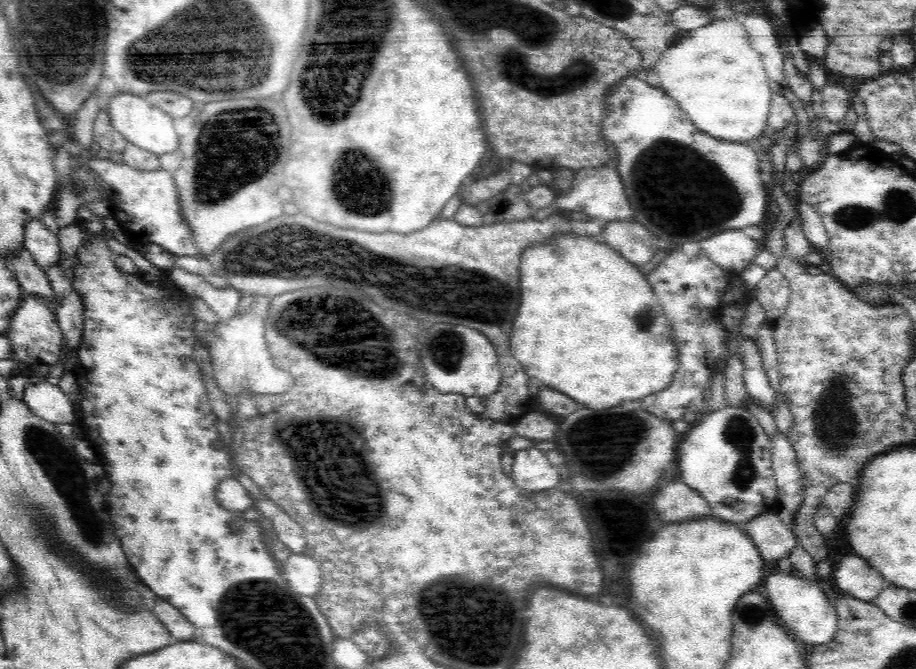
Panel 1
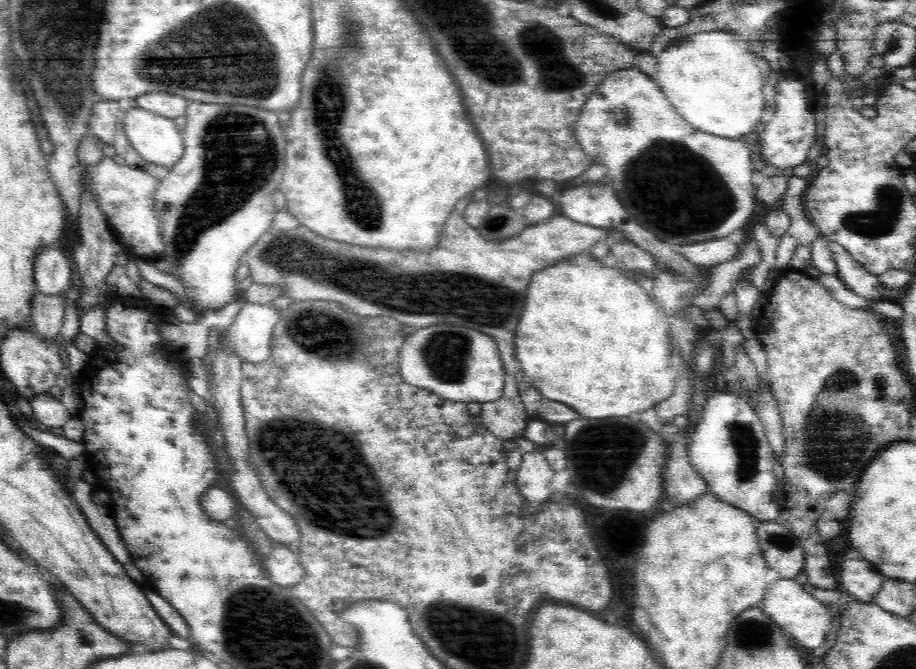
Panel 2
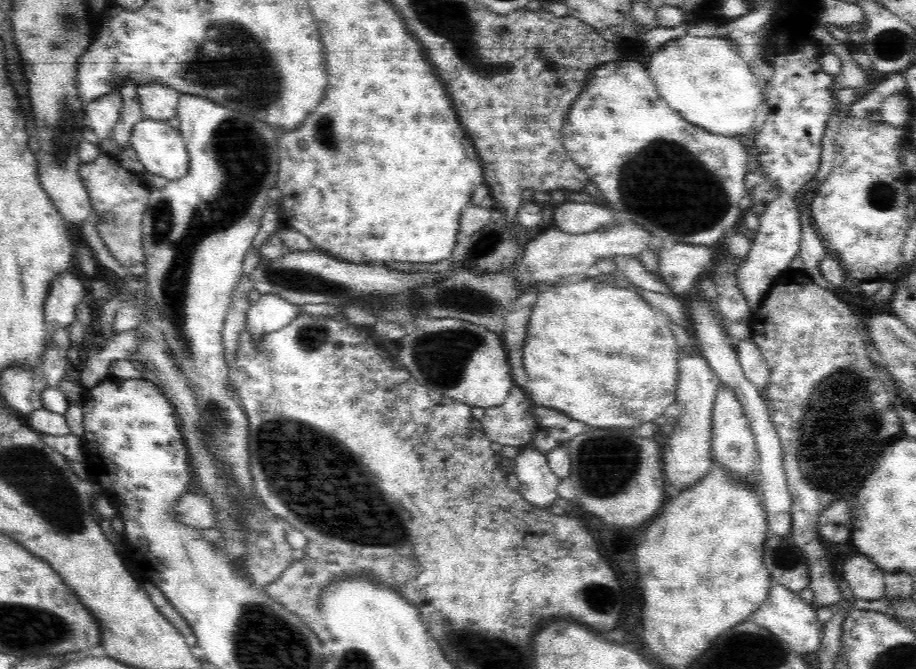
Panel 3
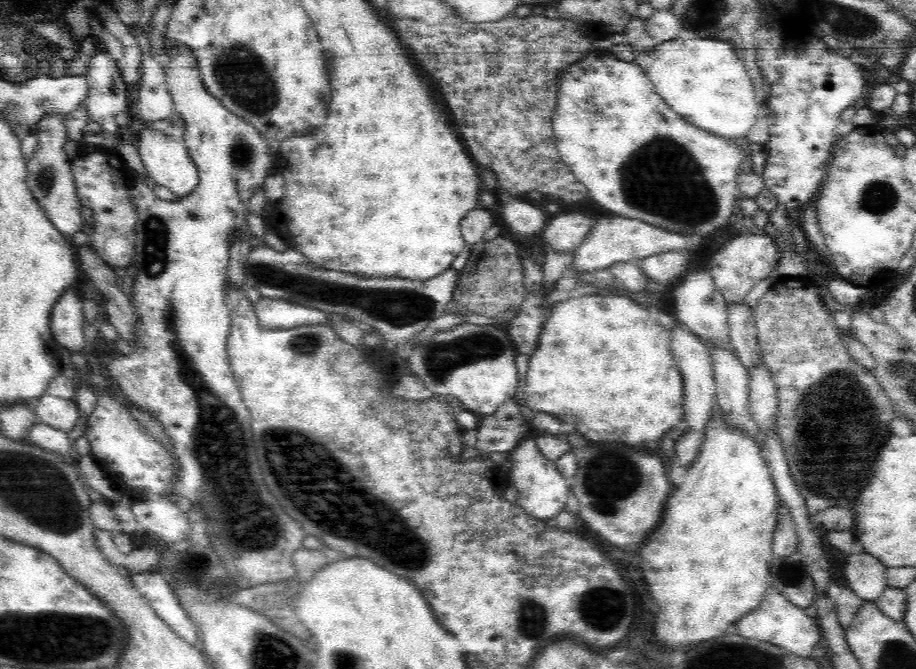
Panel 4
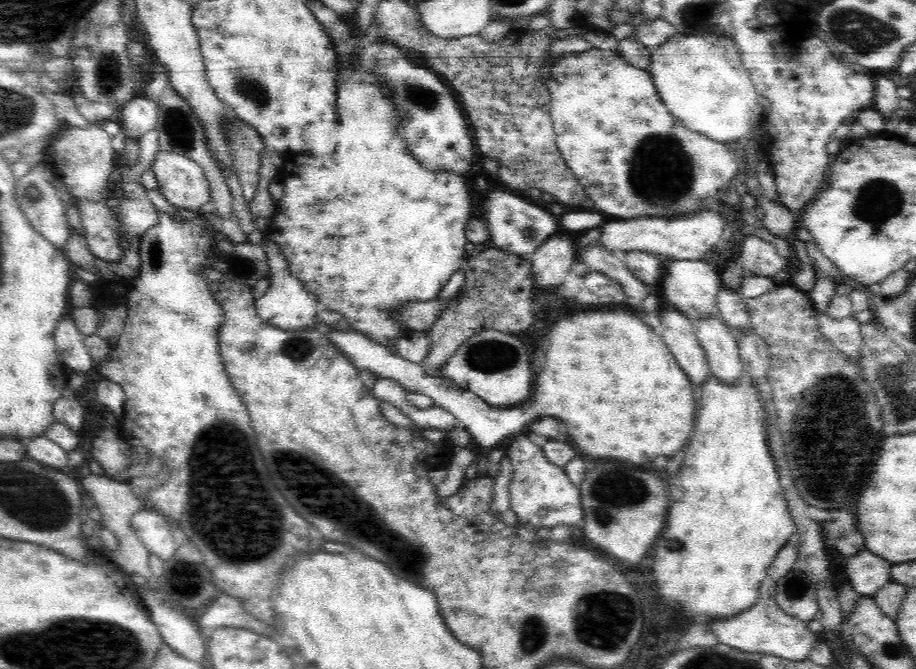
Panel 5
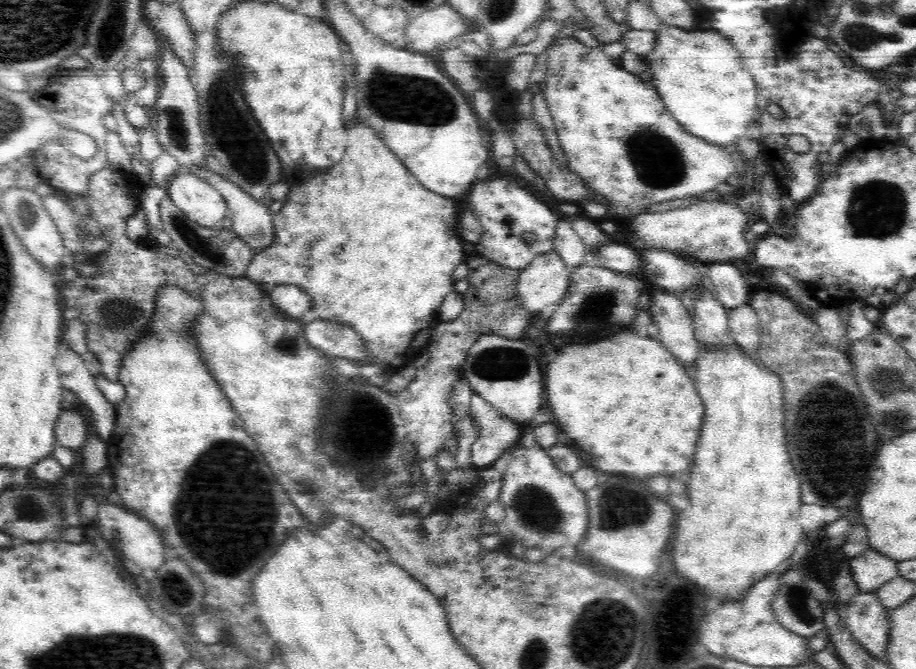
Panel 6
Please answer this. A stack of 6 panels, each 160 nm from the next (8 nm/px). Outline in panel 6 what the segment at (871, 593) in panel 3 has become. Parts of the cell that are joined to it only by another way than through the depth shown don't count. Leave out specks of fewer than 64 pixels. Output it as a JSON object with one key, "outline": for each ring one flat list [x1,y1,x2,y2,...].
{"outline":[[872,548,860,556,852,557,850,568,852,578,856,581,860,592,874,592,899,576,898,562,884,554,874,552]]}

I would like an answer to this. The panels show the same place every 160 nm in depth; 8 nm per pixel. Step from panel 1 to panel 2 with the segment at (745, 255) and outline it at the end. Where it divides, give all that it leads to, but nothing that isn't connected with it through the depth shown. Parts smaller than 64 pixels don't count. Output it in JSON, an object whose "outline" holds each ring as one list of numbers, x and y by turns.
{"outline":[[724,236,724,238,712,240,712,242,698,242,698,244,684,246,679,253,683,254,684,258,697,268,714,268,718,264,734,260,741,250,741,244,732,243]]}

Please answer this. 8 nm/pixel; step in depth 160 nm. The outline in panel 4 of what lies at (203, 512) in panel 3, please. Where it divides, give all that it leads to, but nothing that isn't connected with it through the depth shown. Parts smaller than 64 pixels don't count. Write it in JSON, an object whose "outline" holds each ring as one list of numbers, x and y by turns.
{"outline":[[168,496,138,500,131,510,139,531,150,533,162,542,175,546,188,537,188,520]]}

